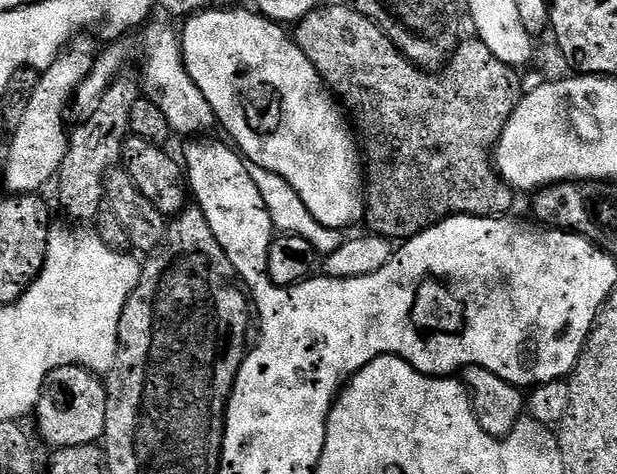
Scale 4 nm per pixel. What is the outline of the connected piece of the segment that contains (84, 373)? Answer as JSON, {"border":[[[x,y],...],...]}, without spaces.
{"border":[[[65,365],[50,370],[46,376],[46,388],[38,400],[37,417],[39,435],[54,449],[101,442],[106,436],[106,387],[103,378],[83,365]]]}

